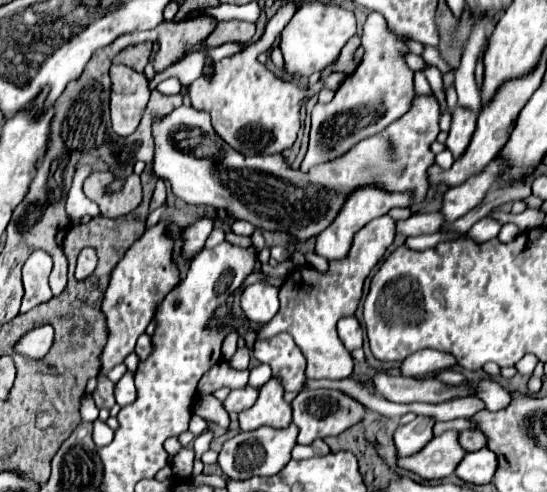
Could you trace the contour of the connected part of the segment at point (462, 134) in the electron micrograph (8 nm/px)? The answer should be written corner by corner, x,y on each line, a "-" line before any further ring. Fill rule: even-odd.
461,106
455,108
455,112
451,116
449,136
445,142
445,146
453,152
455,158
461,156
461,152
465,152
465,148
471,140
471,134
475,130
475,120
477,120
477,114
471,108
461,108

